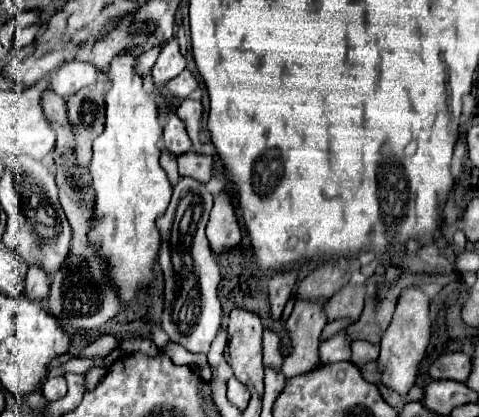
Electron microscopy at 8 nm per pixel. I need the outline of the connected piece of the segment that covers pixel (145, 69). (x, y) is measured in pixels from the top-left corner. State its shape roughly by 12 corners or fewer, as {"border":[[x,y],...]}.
{"border":[[161,48],[141,54],[137,58],[135,72],[149,74]]}

